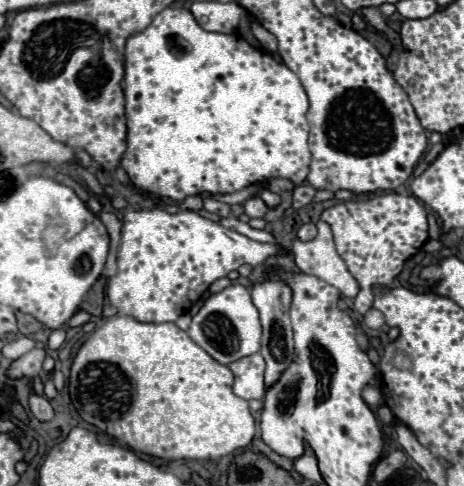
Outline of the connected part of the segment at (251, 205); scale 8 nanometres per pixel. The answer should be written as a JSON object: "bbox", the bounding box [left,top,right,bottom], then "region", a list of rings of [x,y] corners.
{"bbox":[244,198,266,218],"region":[[[250,198],[244,202],[244,210],[250,218],[262,218],[266,214],[266,204],[260,200],[260,198]]]}

